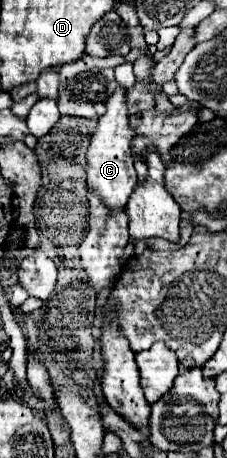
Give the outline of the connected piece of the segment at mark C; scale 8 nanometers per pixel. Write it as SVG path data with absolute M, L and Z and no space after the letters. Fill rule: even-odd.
M119 85L115 93L107 97L105 109L105 115L97 119L97 127L91 133L91 145L87 149L87 187L101 197L107 209L121 211L137 185L137 173L131 157L131 139L135 131L129 123L127 89L123 85Z

